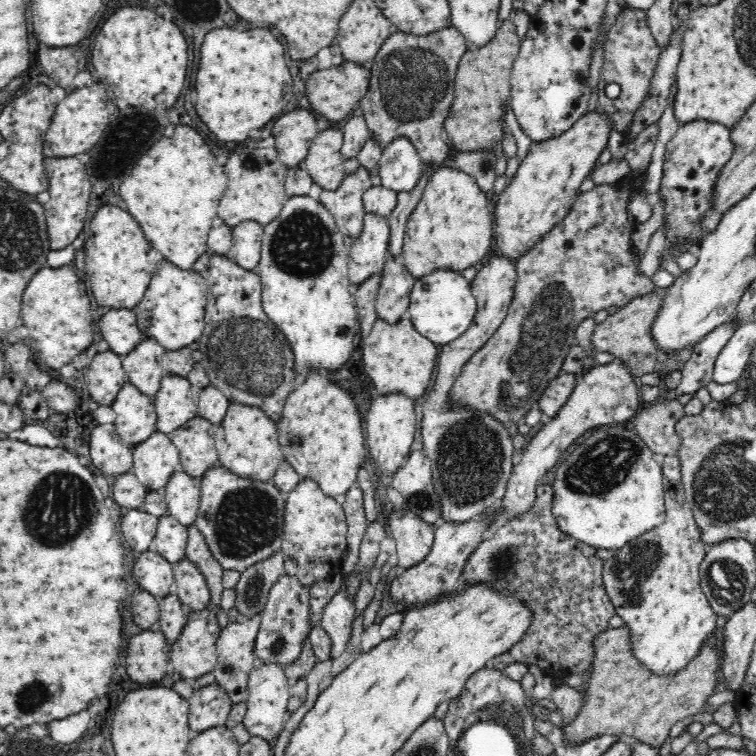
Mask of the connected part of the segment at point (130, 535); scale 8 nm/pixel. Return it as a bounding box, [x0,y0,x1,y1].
[121,509,159,553]

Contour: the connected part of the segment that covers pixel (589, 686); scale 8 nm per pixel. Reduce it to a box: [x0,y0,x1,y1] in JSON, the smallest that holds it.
[562,625,721,747]

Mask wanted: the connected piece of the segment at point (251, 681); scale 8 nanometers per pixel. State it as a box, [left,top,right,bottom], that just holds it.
[243,661,290,742]

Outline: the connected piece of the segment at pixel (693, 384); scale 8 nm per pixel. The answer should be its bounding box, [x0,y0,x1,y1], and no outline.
[664,320,738,400]

